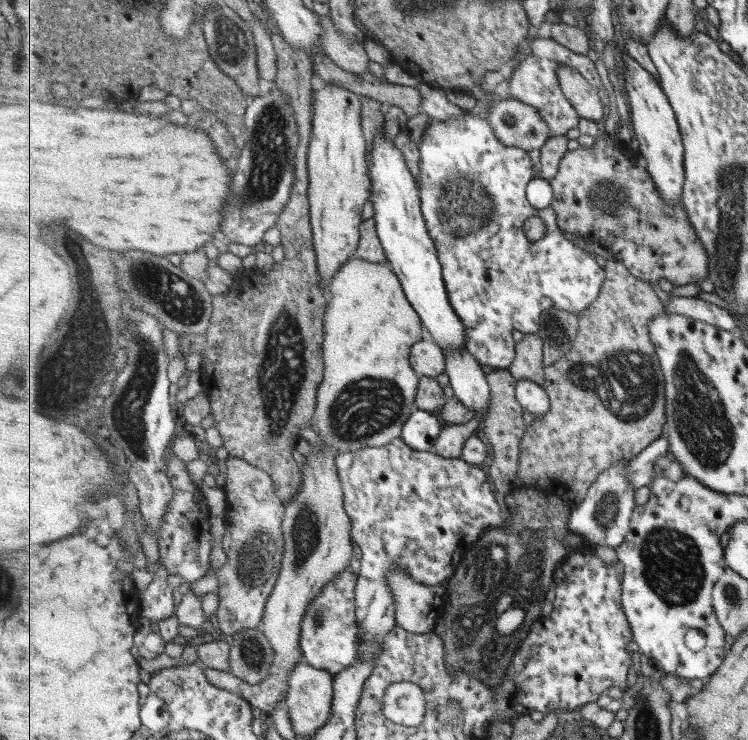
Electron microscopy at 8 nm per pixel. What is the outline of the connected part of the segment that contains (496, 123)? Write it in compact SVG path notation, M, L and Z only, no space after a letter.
M521 100L493 101L487 120L503 144L517 146L526 152L542 149L551 138L540 111Z

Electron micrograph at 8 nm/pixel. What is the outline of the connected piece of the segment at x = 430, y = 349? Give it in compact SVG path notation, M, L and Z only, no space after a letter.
M429 334L411 349L410 361L419 376L433 377L446 373L446 354Z

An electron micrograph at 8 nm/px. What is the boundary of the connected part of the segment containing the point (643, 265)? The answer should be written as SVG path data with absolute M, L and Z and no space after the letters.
M614 134L598 139L594 147L579 146L577 150L568 151L562 159L559 174L549 181L553 185L552 206L557 212L560 229L587 237L607 248L635 277L649 284L659 284L659 278L665 278L676 285L699 284L701 279L709 278L707 248L699 240L684 204L677 204L677 208L667 206L651 172L647 171L646 161Z

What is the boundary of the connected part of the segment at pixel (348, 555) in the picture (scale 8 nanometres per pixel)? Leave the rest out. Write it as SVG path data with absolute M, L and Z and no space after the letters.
M322 441L323 449L313 449L306 456L307 463L302 466L303 483L299 493L286 504L286 516L283 520L283 532L286 537L286 552L282 560L282 570L276 588L266 605L266 616L259 627L275 650L275 660L271 676L259 684L247 684L242 678L205 666L205 675L211 683L232 693L246 697L253 707L258 707L265 714L271 714L277 700L285 708L289 695L289 677L297 663L303 663L305 656L300 648L301 620L305 610L320 590L328 582L338 578L353 559L352 520L344 504L343 483L339 477L336 459L337 450L333 445Z

